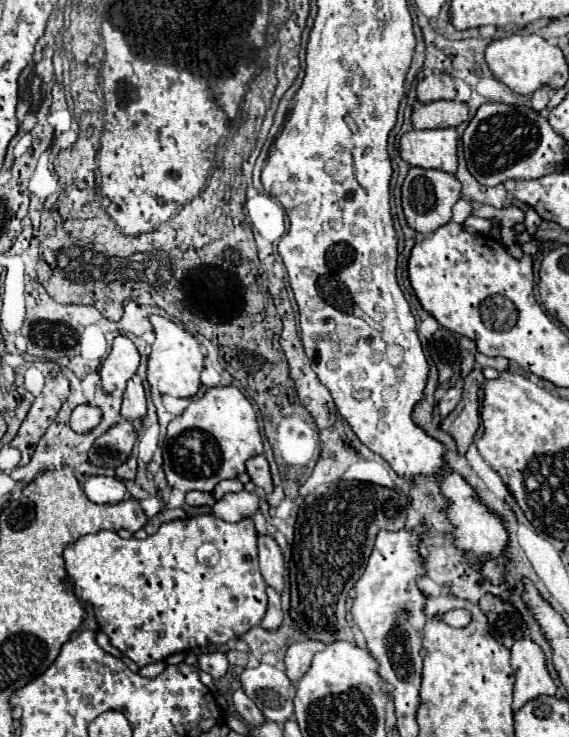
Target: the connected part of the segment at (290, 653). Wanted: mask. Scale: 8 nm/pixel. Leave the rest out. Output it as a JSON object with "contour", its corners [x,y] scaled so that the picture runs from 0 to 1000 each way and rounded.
{"contour":[[[522,870],[515,875],[508,875],[504,886],[501,886],[501,905],[504,905],[504,919],[522,927],[547,905],[547,894],[557,883],[571,881],[575,875],[564,870]]]}

